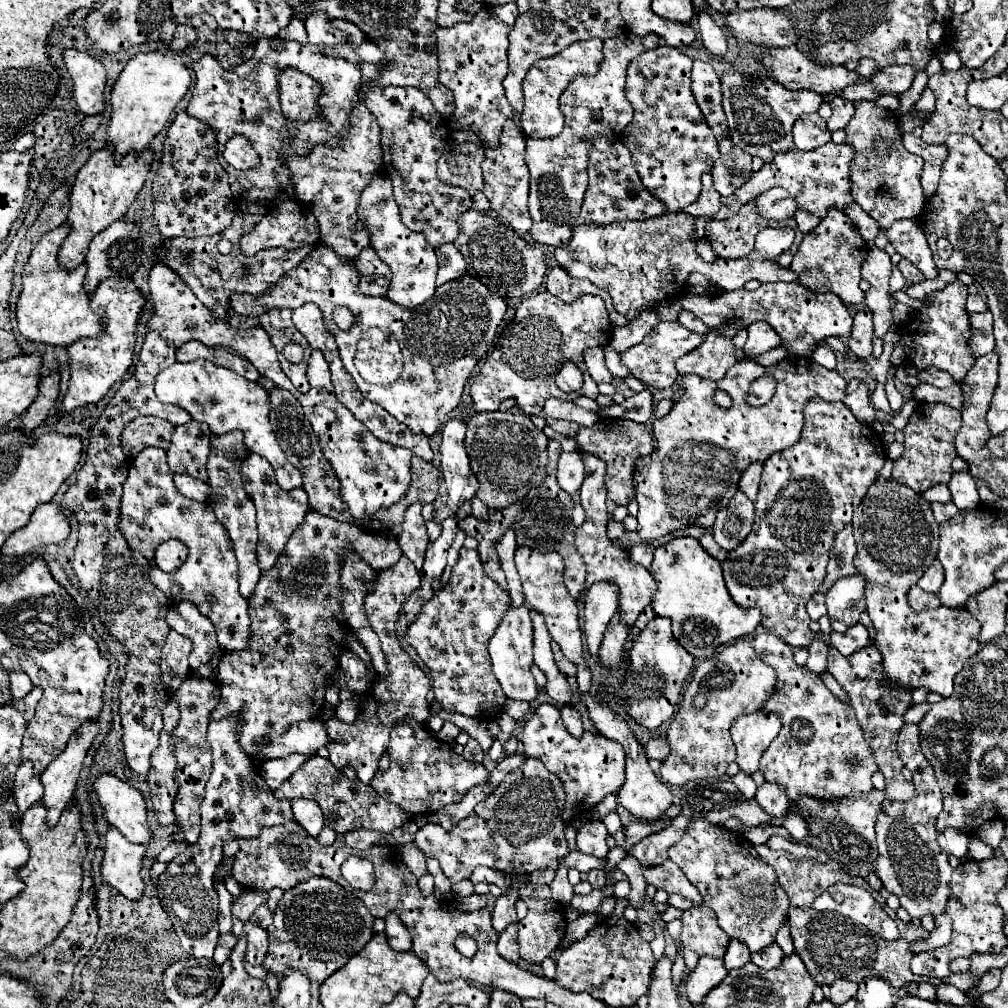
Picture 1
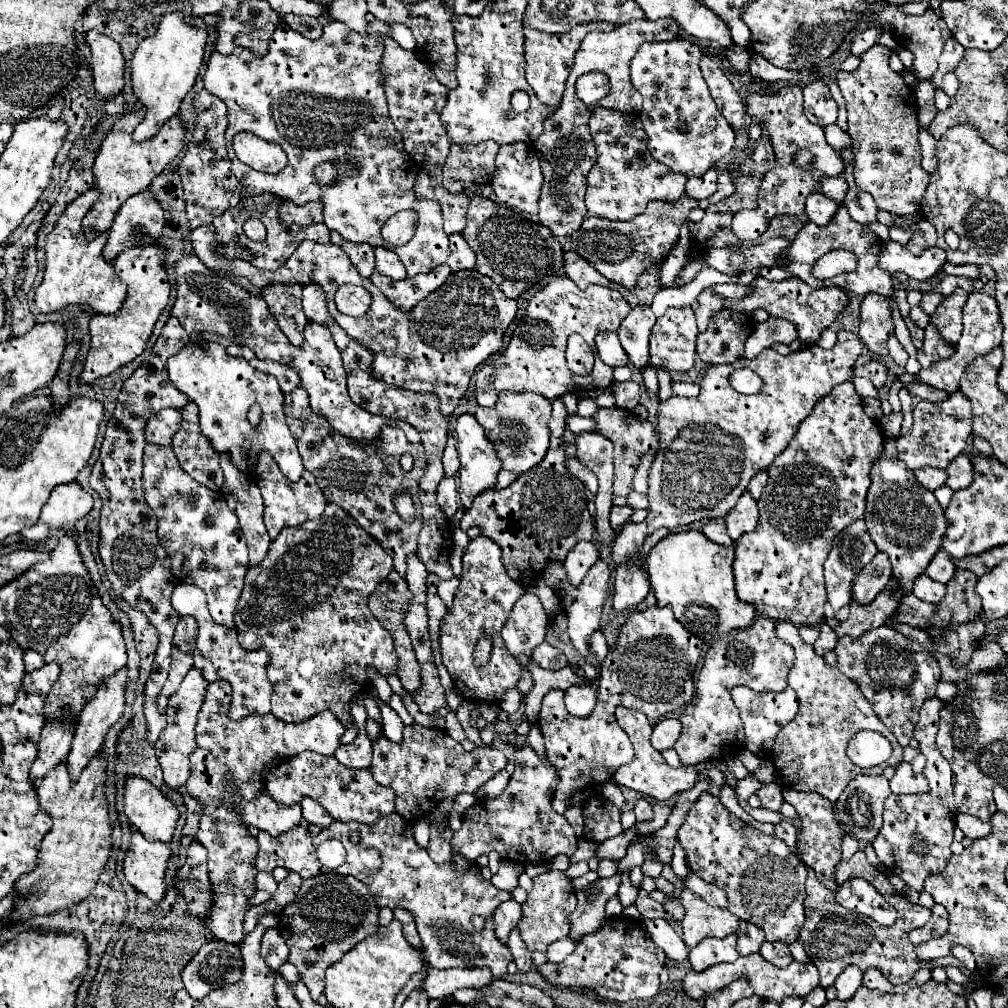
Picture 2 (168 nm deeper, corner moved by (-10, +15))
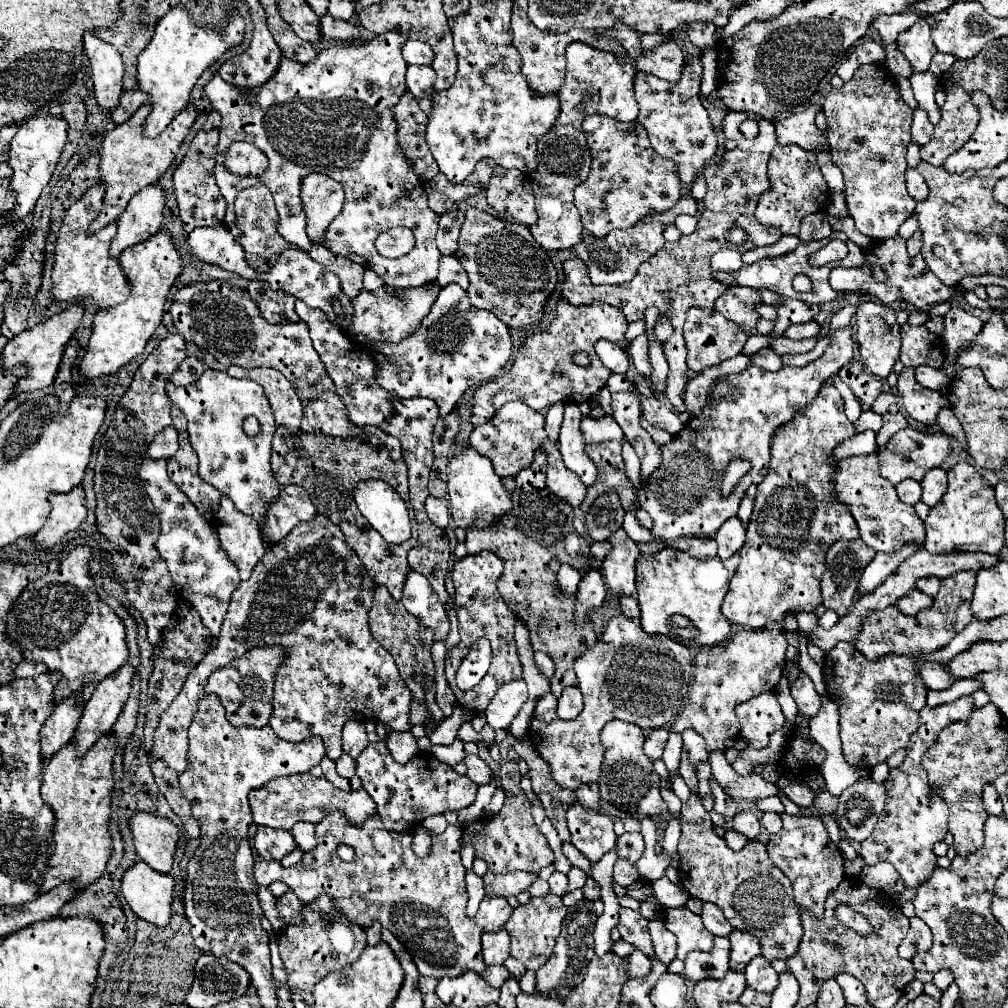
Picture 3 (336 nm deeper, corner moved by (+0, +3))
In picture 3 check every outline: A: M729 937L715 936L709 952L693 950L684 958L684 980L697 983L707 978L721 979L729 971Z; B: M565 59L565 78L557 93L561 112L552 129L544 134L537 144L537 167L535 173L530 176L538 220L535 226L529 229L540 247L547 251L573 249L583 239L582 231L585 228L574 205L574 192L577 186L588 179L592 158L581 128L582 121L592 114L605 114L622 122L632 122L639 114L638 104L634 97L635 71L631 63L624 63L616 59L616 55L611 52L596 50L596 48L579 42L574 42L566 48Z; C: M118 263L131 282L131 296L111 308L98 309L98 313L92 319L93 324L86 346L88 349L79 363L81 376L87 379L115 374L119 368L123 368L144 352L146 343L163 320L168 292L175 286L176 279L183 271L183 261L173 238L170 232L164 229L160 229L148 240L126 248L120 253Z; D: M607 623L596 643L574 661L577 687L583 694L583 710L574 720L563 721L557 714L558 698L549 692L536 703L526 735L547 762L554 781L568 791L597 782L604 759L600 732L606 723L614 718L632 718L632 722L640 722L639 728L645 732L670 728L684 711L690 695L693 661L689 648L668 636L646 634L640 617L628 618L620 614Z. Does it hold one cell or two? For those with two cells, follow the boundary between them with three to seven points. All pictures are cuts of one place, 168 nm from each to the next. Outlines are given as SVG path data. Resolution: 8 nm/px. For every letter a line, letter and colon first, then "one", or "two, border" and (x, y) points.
A: one
B: one
C: one
D: one

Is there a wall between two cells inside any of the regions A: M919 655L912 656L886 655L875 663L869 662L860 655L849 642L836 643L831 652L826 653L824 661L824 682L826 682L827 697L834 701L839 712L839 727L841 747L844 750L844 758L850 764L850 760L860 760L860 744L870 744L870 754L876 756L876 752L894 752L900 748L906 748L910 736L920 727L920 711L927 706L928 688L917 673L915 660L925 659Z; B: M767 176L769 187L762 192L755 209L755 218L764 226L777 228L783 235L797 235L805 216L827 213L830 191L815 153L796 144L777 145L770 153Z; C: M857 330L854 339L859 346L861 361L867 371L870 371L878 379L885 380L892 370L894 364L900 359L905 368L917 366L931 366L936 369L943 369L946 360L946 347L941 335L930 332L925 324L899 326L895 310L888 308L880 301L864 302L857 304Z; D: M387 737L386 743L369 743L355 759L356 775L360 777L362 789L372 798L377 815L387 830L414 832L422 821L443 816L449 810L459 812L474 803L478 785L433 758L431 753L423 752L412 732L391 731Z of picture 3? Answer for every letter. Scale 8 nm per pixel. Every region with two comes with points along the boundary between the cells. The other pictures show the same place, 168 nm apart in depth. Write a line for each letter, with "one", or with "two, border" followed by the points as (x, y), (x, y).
A: one
B: one
C: two, border (901, 327), (899, 329), (900, 358)
D: two, border (385, 743), (391, 756), (399, 763), (405, 763), (423, 752)

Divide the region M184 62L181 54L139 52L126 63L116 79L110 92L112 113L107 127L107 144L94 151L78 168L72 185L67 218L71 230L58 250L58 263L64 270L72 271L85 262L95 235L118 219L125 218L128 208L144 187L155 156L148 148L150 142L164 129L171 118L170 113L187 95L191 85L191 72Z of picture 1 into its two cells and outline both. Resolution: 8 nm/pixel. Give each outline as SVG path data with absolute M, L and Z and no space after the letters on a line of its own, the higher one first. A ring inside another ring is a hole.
M160 51L135 53L126 63L110 92L111 117L107 127L108 141L115 153L115 162L125 155L146 150L152 139L160 134L170 120L172 111L187 95L191 83L191 72L181 54Z
M112 145L94 151L90 158L78 168L70 193L70 211L67 223L71 226L70 234L58 250L58 263L64 270L77 269L85 262L86 254L95 235L104 231L125 215L140 193L151 170L154 151L147 148L140 153L125 155L115 162L115 150Z

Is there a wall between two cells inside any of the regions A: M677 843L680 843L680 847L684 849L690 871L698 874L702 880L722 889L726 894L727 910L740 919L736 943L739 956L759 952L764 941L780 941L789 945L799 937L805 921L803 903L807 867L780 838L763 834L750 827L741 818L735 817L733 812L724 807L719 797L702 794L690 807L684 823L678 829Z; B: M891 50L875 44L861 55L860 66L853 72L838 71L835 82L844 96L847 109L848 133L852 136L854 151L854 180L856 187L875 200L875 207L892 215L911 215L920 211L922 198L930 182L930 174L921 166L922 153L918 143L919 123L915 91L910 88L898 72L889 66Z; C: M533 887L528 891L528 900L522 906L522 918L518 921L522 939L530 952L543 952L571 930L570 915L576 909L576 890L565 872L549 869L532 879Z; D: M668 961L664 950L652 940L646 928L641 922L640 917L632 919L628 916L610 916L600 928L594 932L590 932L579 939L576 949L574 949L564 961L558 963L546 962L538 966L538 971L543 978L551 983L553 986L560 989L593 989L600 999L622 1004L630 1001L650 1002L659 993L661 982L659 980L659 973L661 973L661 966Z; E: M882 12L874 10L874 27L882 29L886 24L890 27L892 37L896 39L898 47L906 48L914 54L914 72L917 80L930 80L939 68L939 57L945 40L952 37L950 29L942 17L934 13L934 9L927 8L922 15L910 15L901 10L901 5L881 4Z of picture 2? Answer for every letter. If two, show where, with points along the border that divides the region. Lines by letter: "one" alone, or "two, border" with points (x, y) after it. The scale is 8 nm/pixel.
A: two, border (741, 921), (745, 920), (757, 925), (763, 931), (766, 940)
B: one
C: one
D: one
E: one

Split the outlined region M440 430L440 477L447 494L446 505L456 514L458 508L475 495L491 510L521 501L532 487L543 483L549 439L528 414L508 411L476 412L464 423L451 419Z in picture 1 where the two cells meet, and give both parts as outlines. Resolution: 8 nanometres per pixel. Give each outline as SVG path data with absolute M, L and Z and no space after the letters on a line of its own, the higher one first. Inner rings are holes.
M508 411L476 412L467 419L465 447L479 487L476 496L491 510L509 507L521 501L532 487L543 483L547 466L549 439L531 421L528 414Z
M451 419L440 430L442 445L439 449L441 463L440 477L447 494L446 505L456 514L458 508L470 501L478 490L479 482L471 469L466 452L465 436L467 425L458 419Z

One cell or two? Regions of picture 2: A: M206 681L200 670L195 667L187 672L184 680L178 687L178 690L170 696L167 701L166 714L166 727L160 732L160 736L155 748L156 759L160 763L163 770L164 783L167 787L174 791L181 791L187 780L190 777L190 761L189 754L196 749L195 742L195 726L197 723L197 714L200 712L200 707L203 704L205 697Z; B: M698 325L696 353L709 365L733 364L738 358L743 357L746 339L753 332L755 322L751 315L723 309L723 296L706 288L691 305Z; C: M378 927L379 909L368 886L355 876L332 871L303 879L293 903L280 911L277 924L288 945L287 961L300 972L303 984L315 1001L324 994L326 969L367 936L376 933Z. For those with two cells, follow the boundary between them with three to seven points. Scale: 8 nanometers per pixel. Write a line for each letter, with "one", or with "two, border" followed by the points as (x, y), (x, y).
A: one
B: two, border (723, 309), (716, 311), (709, 319), (705, 329), (699, 333)
C: one

